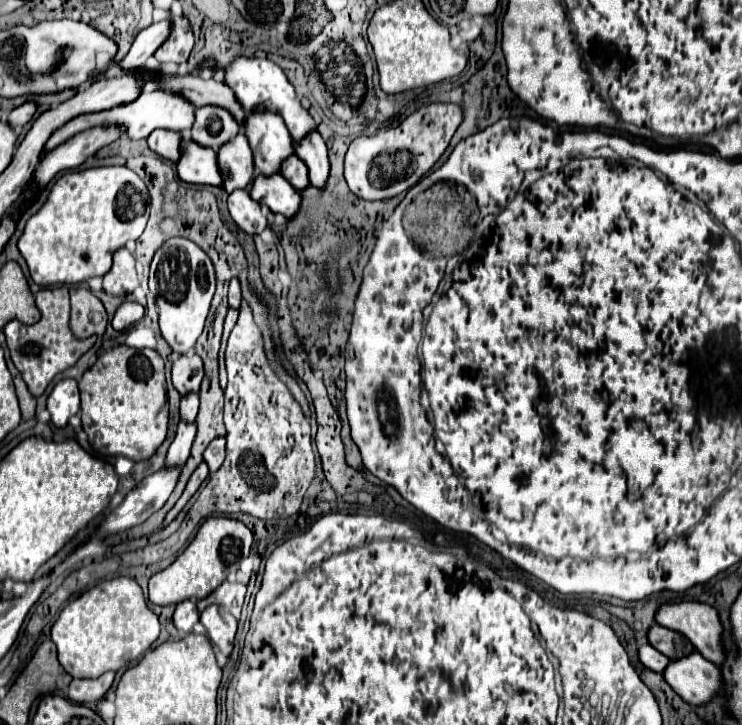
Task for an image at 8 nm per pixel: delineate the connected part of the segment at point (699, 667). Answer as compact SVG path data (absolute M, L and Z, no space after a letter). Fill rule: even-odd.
M692 652L680 660L674 660L664 670L666 682L674 688L682 700L692 706L704 706L722 692L720 668L706 662L700 652Z

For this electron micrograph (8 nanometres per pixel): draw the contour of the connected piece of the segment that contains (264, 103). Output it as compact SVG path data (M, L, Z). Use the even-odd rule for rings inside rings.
M236 58L234 64L226 70L224 82L234 90L238 102L246 112L274 112L280 114L290 130L290 136L294 142L300 142L306 138L306 134L316 132L316 122L308 114L308 110L298 102L294 94L294 86L288 82L286 74L280 66L270 62L268 58Z

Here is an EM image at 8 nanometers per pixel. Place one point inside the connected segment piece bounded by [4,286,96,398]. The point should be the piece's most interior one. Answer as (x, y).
(40, 351)

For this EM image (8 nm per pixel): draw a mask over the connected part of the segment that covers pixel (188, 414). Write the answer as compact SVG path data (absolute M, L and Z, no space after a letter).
M198 392L194 394L186 394L182 396L182 402L180 402L180 416L186 420L186 422L194 422L196 420L196 414L198 414Z

